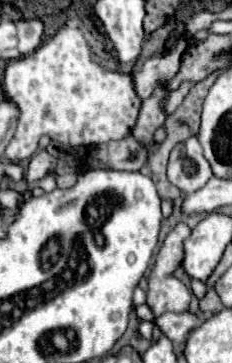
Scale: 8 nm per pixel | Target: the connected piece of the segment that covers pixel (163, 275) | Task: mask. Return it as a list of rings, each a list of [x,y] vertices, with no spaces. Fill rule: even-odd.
[[[177,224],[165,238],[161,254],[155,258],[147,290],[147,304],[155,316],[165,312],[185,312],[189,308],[191,290],[173,276],[173,270],[179,266],[183,256],[183,240],[189,234],[191,230],[187,224]]]

